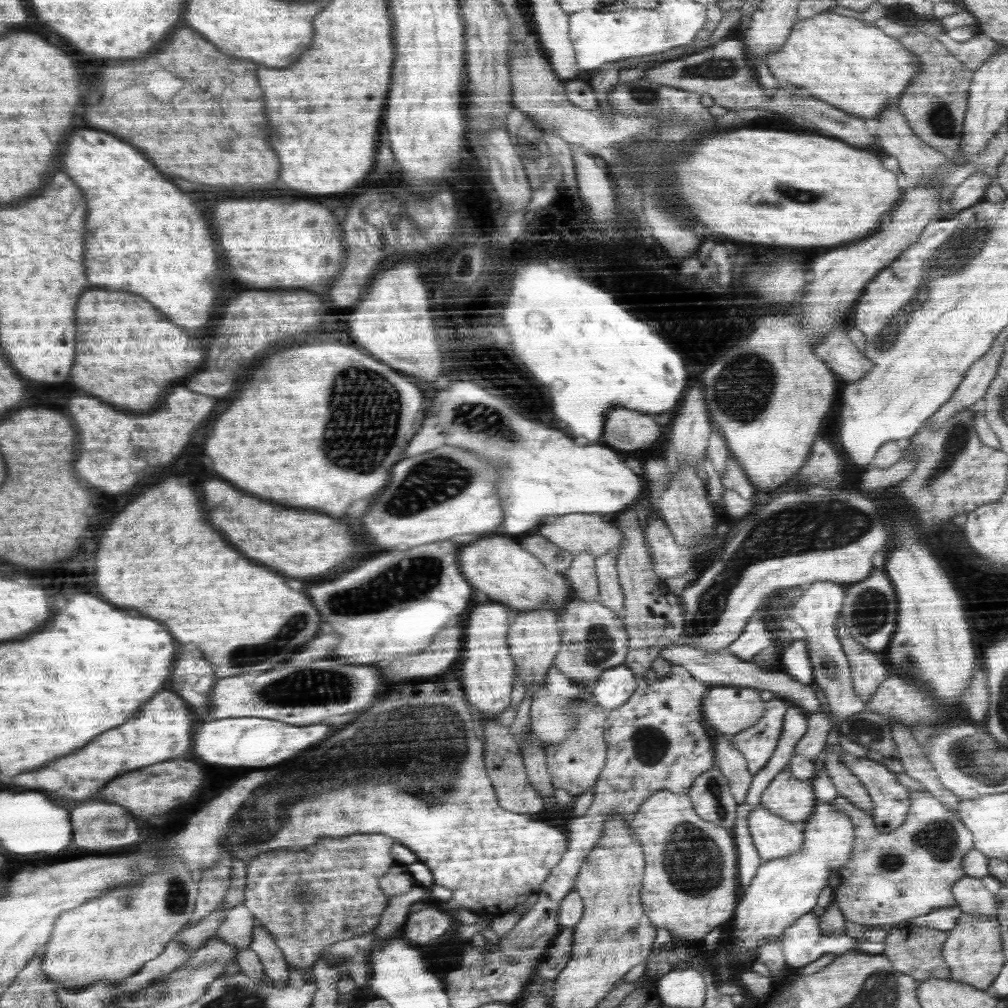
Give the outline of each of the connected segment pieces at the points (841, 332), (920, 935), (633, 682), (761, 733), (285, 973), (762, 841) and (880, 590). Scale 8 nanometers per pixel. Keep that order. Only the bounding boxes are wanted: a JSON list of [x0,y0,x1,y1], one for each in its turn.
[[814,324,872,383],[883,922,951,984],[594,664,640,711],[731,696,790,776],[248,925,289,987],[749,804,807,861],[840,568,898,656]]

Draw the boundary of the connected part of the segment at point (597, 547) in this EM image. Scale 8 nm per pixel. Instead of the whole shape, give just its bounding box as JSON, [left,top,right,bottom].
[536,513,623,558]

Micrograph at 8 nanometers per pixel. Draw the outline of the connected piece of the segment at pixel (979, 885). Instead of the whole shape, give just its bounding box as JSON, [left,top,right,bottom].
[952,877,998,916]

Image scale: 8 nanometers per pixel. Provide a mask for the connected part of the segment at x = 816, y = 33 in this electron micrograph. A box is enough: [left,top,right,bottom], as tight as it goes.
[766,12,922,118]

